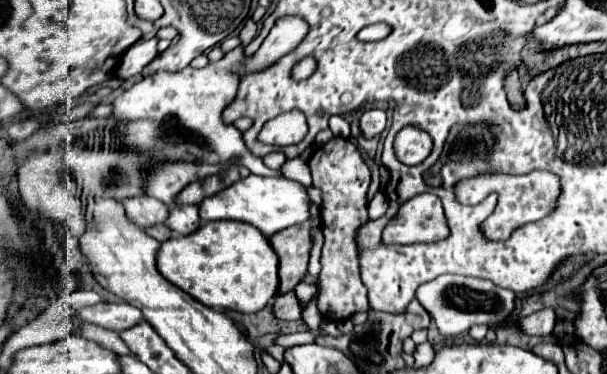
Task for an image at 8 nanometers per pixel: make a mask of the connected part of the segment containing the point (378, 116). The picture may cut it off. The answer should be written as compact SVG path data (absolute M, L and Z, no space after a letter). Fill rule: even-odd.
M369 109L369 111L365 111L365 113L361 115L361 121L359 121L361 137L373 139L373 137L381 135L383 129L385 129L385 123L387 123L385 111L379 111L379 109Z

